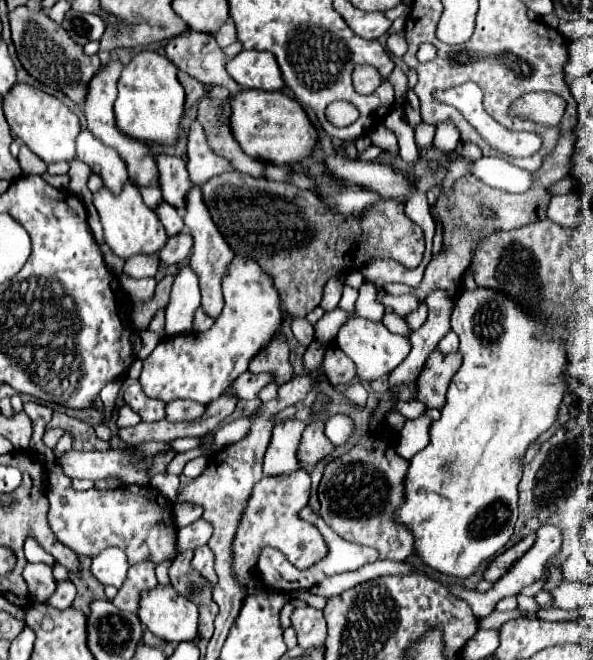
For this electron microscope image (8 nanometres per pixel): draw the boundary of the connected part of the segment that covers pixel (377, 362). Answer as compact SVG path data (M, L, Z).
M345 286L343 288L343 296L341 296L341 302L339 302L339 308L345 310L349 314L347 322L339 328L339 334L337 334L337 346L355 362L357 366L357 376L365 382L371 382L371 380L377 380L385 374L389 374L397 364L401 364L405 360L405 356L409 354L409 340L405 336L399 336L399 334L391 334L381 322L373 322L373 320L367 320L367 318L359 318L355 316L355 300L357 300L359 292Z

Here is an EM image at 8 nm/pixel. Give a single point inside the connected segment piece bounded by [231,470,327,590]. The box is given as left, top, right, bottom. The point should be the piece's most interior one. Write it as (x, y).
(271, 519)

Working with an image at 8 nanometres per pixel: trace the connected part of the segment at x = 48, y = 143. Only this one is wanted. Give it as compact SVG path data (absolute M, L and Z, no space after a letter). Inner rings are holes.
M15 84L11 92L3 96L3 110L13 136L21 138L45 164L71 162L75 158L75 138L81 132L81 124L59 98L27 84Z

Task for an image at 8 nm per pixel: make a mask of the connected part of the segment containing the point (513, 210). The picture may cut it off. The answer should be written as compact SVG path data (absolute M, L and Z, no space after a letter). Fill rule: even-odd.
M573 130L561 132L553 152L549 152L549 156L545 156L541 168L533 172L531 190L527 190L523 194L511 194L505 190L491 188L471 174L459 178L453 184L453 188L449 192L441 194L437 198L437 202L431 206L431 216L433 216L435 224L439 224L443 228L443 246L441 246L441 252L435 254L433 260L429 262L423 282L417 288L409 288L405 284L385 284L385 292L395 294L395 296L415 294L419 300L425 300L425 296L429 296L435 290L445 290L447 294L459 294L463 274L467 272L469 262L471 262L471 250L473 250L475 240L479 236L485 236L485 232L491 234L495 230L513 230L513 228L521 228L525 224L543 220L545 212L547 212L547 204L551 200L549 186L553 186L555 182L559 182L561 178L565 178L571 172L571 154L573 154ZM485 209L491 209L493 217L483 216L482 212Z

